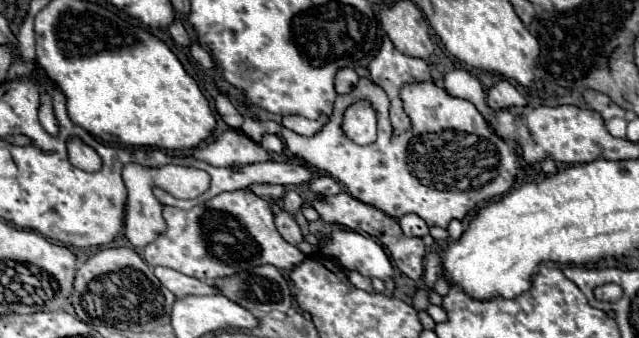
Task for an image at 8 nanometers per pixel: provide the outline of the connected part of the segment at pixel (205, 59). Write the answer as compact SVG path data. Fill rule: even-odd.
M199 44L191 46L191 54L193 54L193 58L195 58L203 68L213 68L213 60L211 60L209 52L207 52L207 50L203 50Z

